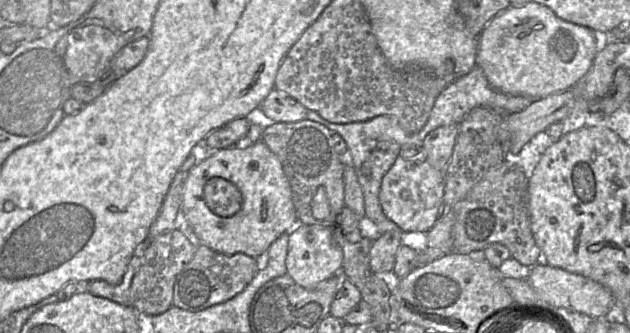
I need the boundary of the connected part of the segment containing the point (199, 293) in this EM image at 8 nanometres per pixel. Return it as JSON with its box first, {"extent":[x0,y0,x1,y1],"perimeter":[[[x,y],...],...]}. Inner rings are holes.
{"extent":[172,244,258,311],"perimeter":[[[199,244],[192,260],[176,277],[172,305],[188,311],[200,311],[225,302],[240,293],[258,270],[255,257],[243,253],[226,255]]]}

